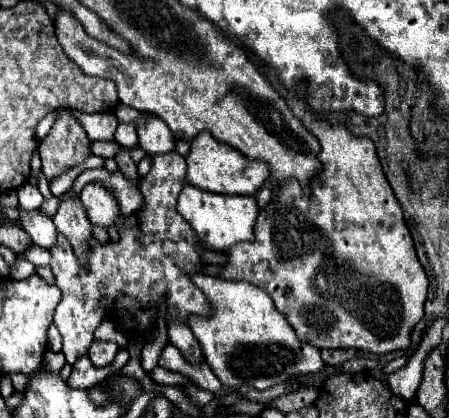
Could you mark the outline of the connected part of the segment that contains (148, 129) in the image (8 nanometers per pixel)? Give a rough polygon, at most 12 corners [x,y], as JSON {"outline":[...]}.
{"outline":[[119,104],[119,122],[135,124],[139,146],[149,156],[175,148],[159,116]]}

